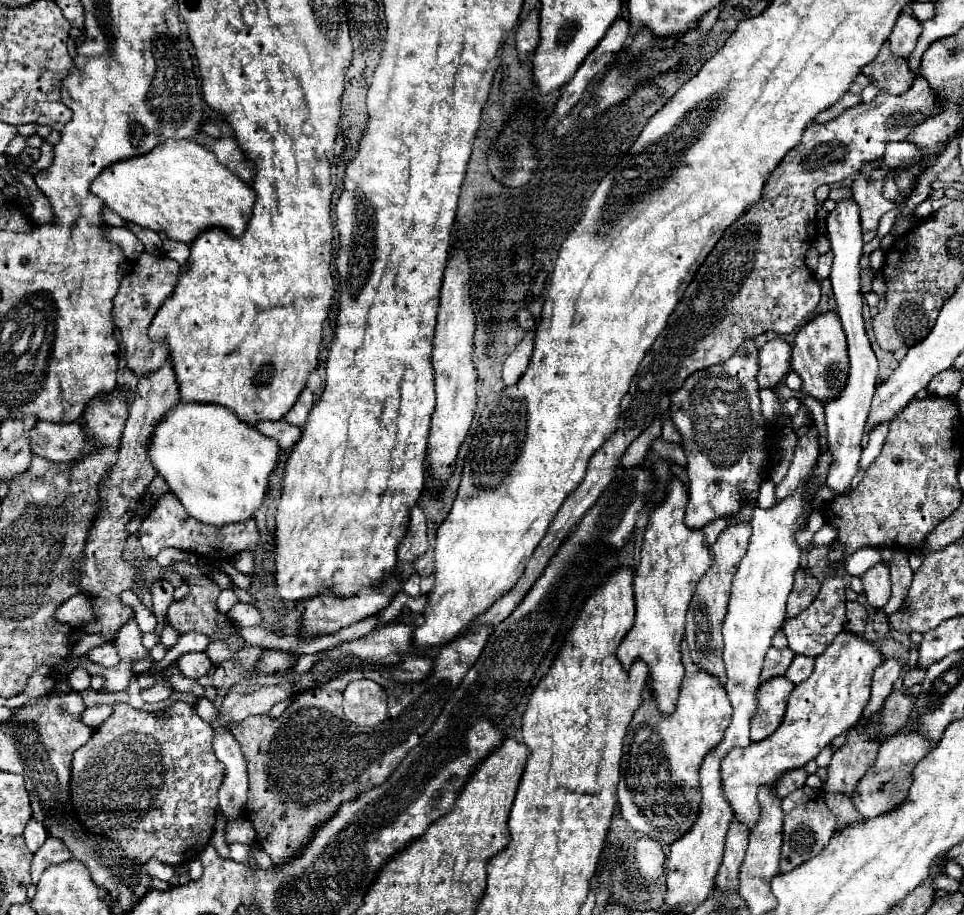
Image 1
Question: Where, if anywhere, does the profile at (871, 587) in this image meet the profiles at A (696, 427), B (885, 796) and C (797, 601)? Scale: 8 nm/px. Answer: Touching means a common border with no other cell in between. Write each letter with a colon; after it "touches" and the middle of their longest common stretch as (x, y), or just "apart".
A: apart
B: apart
C: apart

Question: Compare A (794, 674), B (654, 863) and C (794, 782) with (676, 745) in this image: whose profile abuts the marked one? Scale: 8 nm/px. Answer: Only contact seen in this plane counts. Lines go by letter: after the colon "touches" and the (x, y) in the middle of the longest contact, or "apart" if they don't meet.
A: apart
B: touches (655, 839)
C: apart

